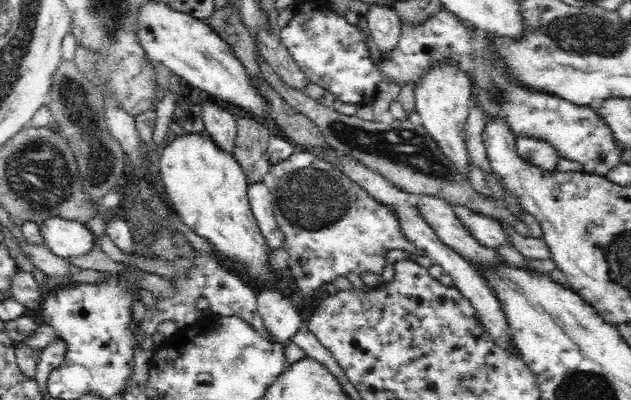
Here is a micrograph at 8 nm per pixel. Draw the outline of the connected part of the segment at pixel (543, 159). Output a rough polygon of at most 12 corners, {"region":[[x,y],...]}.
{"region":[[517,136],[523,160],[543,170],[555,169],[561,157],[552,144]]}

